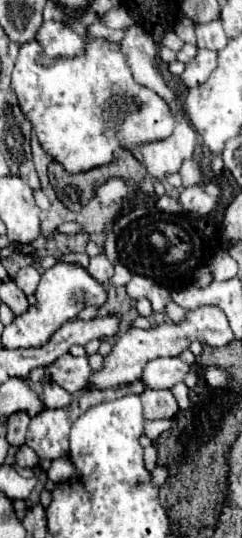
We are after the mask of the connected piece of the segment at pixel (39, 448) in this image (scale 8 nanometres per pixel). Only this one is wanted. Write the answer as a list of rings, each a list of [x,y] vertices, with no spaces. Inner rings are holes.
[[[135,381],[127,387],[121,387],[121,389],[107,389],[107,391],[83,391],[79,393],[67,407],[63,409],[47,409],[47,411],[41,411],[39,415],[35,415],[29,423],[29,429],[27,429],[27,445],[39,455],[39,459],[47,459],[47,461],[53,461],[53,459],[59,459],[59,457],[67,457],[69,455],[69,429],[73,425],[73,421],[83,413],[87,411],[89,407],[93,405],[99,405],[103,401],[111,401],[111,399],[117,399],[121,395],[127,395],[127,393],[143,393],[145,391],[145,385],[141,381]]]

